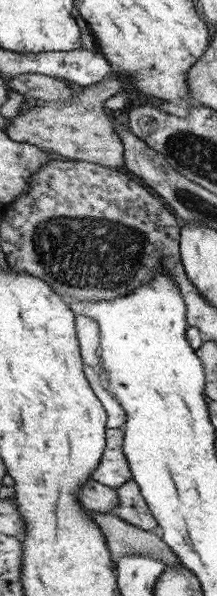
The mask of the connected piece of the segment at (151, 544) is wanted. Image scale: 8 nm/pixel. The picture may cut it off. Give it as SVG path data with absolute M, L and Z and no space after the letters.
M87 510L87 513L90 513L92 520L102 529L116 560L139 554L163 560L167 568L182 564L178 561L177 554L162 540L159 531L147 531L140 526L131 525L111 512Z

